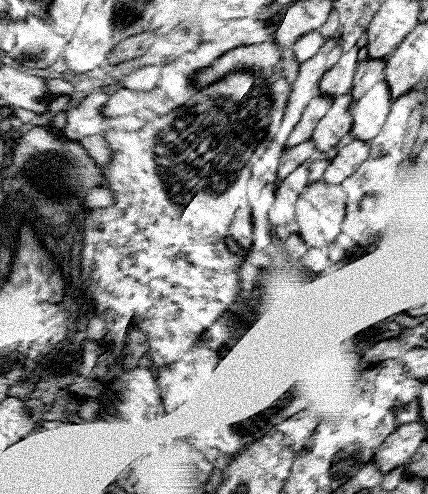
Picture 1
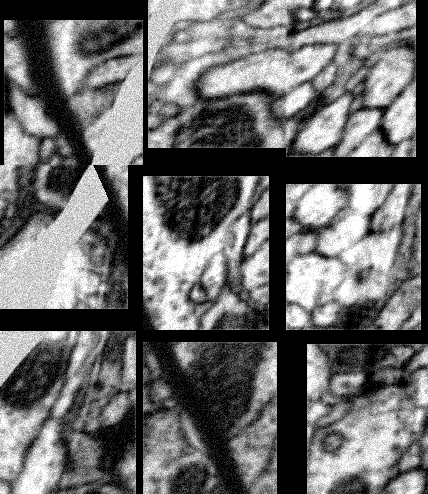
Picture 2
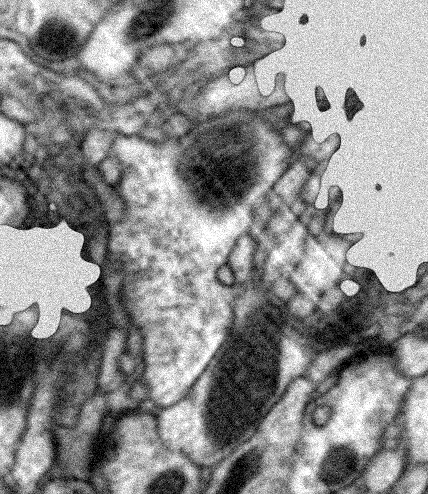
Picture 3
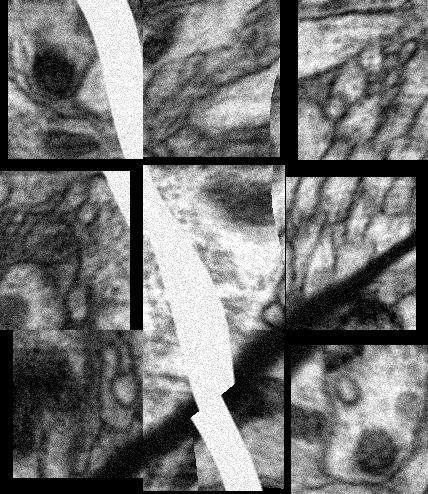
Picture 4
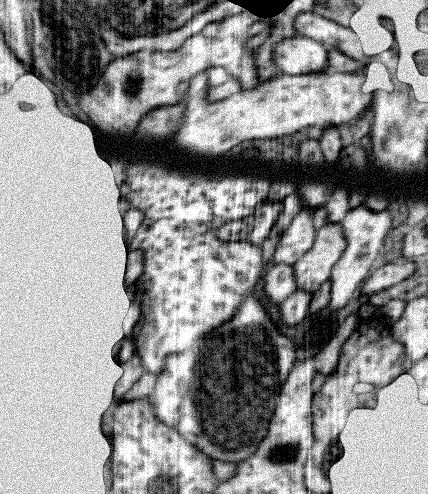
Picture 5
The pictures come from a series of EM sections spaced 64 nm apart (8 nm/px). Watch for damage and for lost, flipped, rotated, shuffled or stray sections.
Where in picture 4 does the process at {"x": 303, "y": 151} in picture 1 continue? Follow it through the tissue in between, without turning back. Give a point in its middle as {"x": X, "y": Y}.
{"x": 303, "y": 243}

